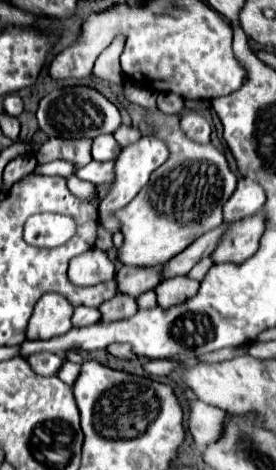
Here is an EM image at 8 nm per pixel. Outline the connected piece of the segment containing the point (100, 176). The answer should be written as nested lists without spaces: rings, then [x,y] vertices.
[[[90,161],[88,165],[84,165],[82,169],[76,171],[76,177],[90,181],[94,185],[102,185],[102,183],[112,183],[114,177],[114,161]]]

